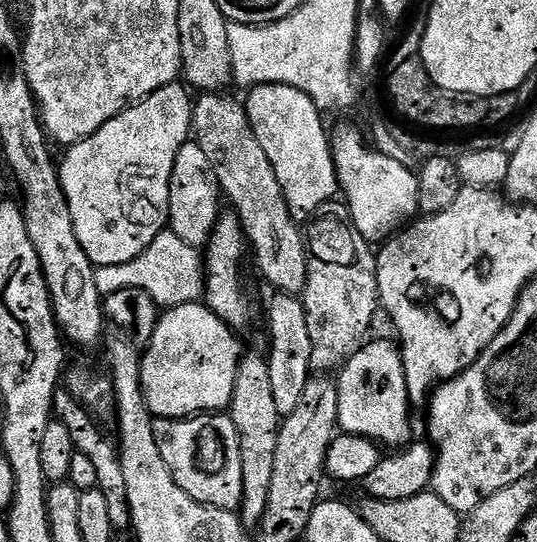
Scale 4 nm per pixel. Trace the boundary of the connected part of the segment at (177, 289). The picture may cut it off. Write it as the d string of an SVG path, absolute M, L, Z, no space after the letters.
M166 231L158 235L155 243L143 251L131 263L118 265L98 265L95 268L95 287L99 287L102 295L108 295L124 289L142 289L155 299L162 310L174 309L187 303L198 303L205 296L205 267L203 257L196 249L192 249L179 235Z

